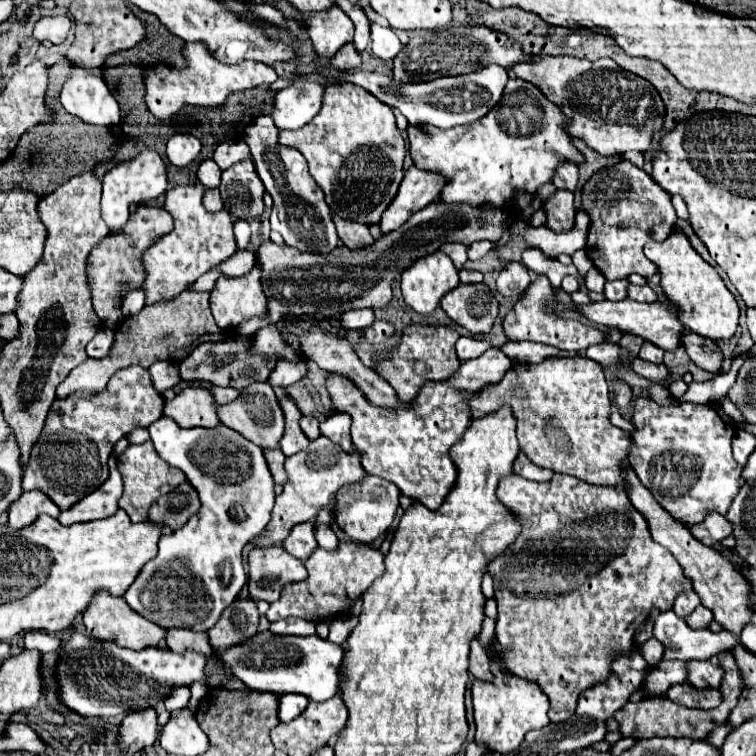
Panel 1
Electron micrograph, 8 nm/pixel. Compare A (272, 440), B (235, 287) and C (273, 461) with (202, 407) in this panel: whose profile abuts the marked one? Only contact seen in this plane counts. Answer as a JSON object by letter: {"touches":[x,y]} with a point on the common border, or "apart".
{"A":{"touches":[218,415]},"B":"apart","C":"apart"}

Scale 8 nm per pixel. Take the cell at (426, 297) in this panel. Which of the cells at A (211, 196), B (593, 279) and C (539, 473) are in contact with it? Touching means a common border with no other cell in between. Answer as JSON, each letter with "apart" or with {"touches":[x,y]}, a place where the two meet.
{"A":"apart","B":"apart","C":"apart"}

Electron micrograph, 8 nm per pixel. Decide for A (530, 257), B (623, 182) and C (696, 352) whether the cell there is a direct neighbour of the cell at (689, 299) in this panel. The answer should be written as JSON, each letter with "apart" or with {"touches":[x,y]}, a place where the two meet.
{"A":"apart","B":{"touches":[648,257]},"C":{"touches":[699,334]}}

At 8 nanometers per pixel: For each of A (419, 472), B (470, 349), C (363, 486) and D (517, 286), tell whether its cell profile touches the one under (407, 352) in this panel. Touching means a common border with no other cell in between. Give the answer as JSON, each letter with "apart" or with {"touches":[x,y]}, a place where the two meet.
{"A":{"touches":[435,381]},"B":{"touches":[455,350]},"C":"apart","D":"apart"}

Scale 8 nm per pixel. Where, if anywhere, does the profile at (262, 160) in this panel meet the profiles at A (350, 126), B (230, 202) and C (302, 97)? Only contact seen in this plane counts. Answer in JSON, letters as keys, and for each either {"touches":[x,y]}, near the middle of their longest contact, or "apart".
{"A":{"touches":[308,170]},"B":{"touches":[258,175]},"C":{"touches":[274,122]}}

